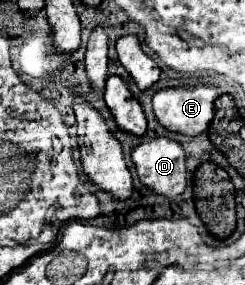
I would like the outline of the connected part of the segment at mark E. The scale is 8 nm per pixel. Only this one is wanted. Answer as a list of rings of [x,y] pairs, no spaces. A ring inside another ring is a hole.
[[[215,86],[165,88],[153,96],[153,114],[165,130],[197,136],[207,132],[215,116],[213,102],[219,96]]]

